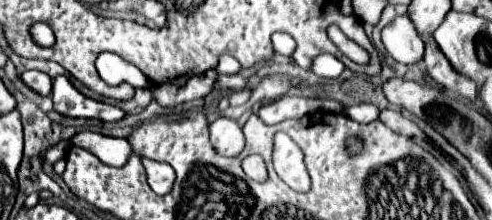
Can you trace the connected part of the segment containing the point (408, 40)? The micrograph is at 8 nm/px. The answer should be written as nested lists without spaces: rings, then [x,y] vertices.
[[[397,16],[391,24],[387,24],[381,32],[383,46],[389,56],[399,64],[415,64],[423,58],[425,44],[419,38],[409,16]]]

